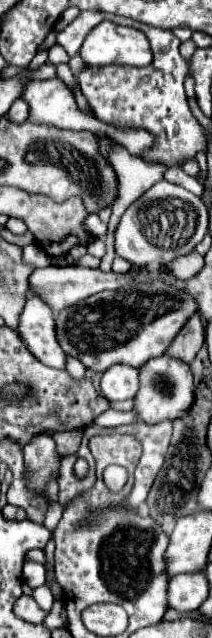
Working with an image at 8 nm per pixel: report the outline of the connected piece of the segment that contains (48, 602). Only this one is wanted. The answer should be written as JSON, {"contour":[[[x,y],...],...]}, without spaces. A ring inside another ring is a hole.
{"contour":[[[38,586],[38,588],[34,588],[32,596],[34,596],[34,600],[38,602],[38,606],[40,606],[44,612],[50,612],[54,598],[52,598],[52,594],[50,594],[48,586]]]}

